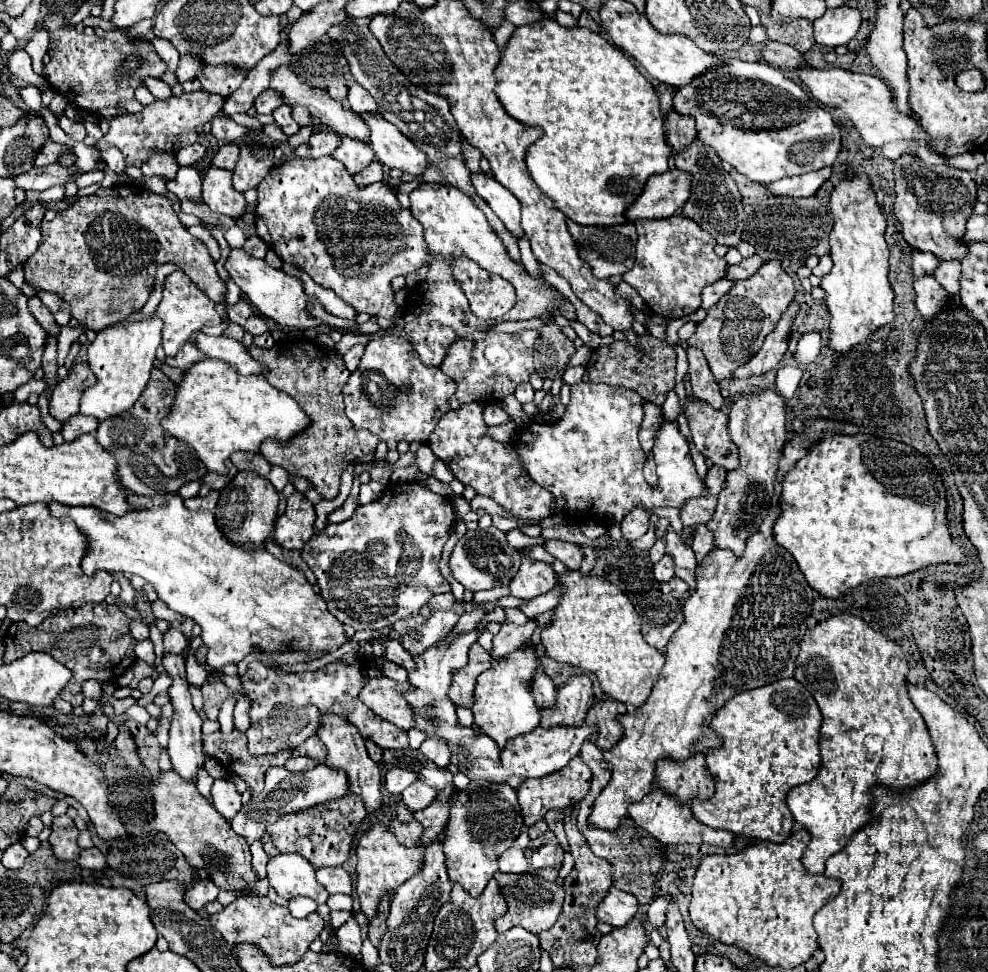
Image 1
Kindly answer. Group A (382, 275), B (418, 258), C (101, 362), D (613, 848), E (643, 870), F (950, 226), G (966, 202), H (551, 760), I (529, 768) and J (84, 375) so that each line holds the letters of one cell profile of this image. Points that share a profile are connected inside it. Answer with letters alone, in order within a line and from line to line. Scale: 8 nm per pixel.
A B
C
D E
F G
H I
J

